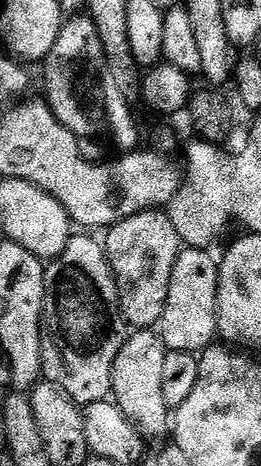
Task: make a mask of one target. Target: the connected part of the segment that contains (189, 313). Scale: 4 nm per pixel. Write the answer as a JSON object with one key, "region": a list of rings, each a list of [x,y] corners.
{"region":[[[185,248],[174,263],[166,307],[158,326],[164,347],[169,351],[186,351],[200,355],[217,340],[220,270],[217,258],[212,258],[212,255],[202,249]]]}

